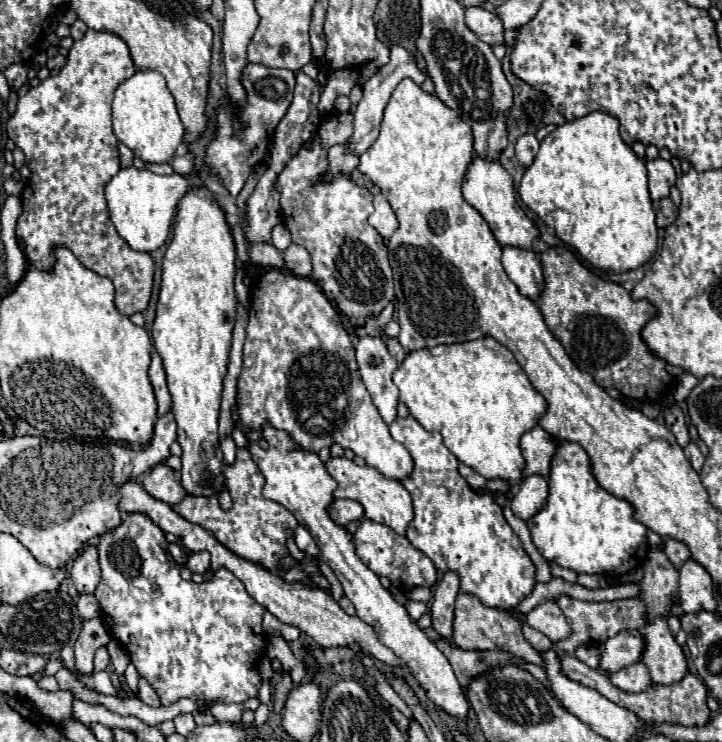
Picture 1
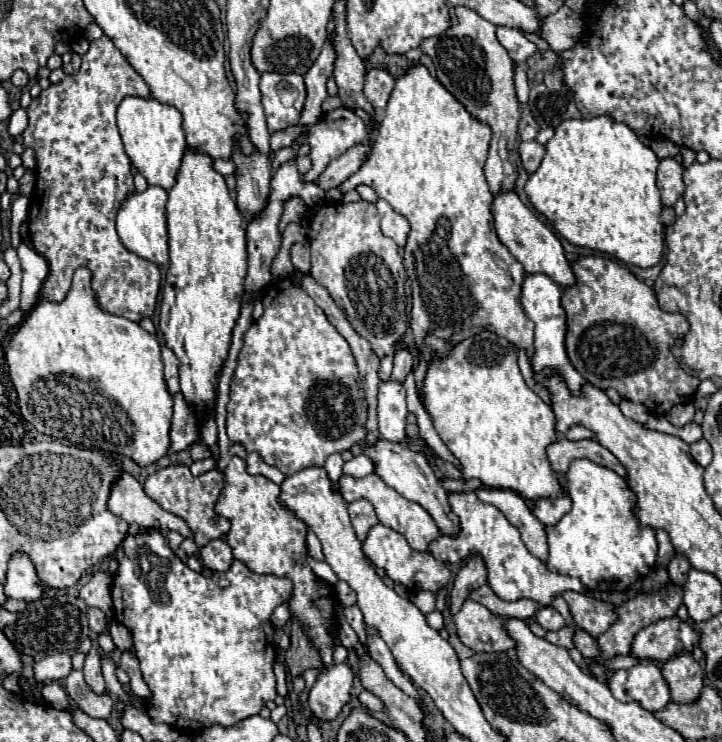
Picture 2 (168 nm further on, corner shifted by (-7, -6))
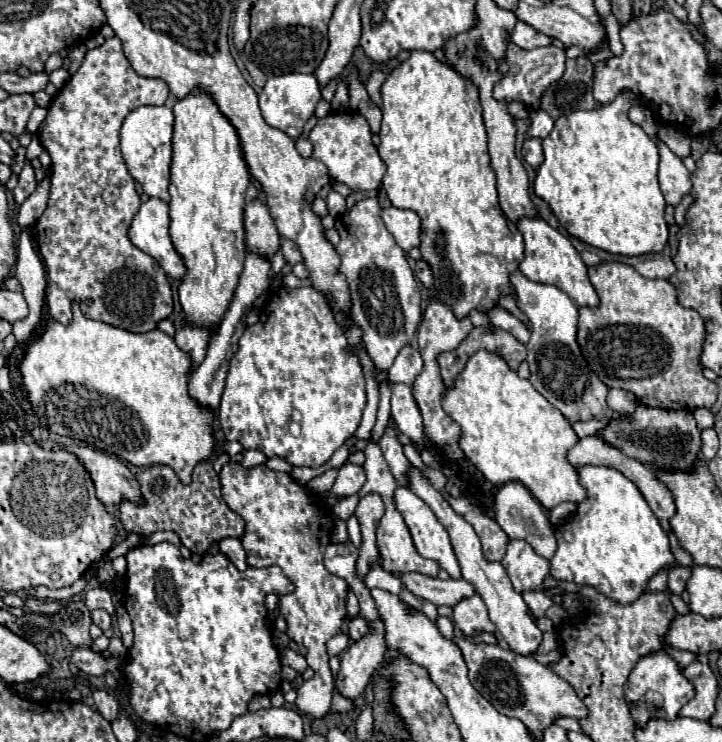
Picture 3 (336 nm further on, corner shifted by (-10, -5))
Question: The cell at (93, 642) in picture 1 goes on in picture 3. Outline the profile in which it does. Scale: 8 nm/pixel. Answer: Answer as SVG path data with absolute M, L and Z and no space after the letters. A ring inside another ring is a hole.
M94 691L94 703L96 703L96 709L100 711L100 715L106 719L106 721L114 721L118 719L118 701L106 693L106 691Z

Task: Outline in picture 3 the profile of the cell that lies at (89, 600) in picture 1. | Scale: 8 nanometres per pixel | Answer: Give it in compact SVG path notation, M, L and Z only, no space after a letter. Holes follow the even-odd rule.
M96 609L96 611L92 611L92 623L96 623L102 631L106 631L106 629L110 629L112 617L104 609Z

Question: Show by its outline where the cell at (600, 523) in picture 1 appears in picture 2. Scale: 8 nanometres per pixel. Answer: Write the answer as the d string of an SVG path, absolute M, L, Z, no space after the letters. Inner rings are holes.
M577 458L571 462L565 476L567 476L567 490L573 506L557 524L545 528L547 542L549 542L547 568L557 574L579 578L583 586L589 590L627 590L629 584L633 584L639 578L645 578L655 566L655 558L657 558L655 530L649 526L639 528L639 522L631 512L635 504L635 496L627 488L625 478L621 478L613 470L589 462L587 458Z

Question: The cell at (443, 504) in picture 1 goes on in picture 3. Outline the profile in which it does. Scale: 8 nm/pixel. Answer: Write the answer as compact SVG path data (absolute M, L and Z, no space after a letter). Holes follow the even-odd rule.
M510 541L502 565L518 593L542 589L542 581L550 571L548 559L540 557L526 541Z

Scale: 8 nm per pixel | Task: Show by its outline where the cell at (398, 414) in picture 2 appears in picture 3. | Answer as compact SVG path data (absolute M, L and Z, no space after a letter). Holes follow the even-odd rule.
M386 427L386 433L378 445L382 449L382 455L384 455L390 471L392 471L398 487L408 487L408 471L412 465L406 459L402 445L396 441L396 435L398 435L398 431L394 427Z

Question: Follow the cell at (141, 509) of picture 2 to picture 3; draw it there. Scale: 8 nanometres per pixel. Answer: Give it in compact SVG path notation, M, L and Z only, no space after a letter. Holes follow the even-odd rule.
M62 445L60 449L76 455L78 461L88 469L96 487L96 497L104 505L118 505L122 499L128 499L132 503L144 501L134 473L118 457L82 445Z

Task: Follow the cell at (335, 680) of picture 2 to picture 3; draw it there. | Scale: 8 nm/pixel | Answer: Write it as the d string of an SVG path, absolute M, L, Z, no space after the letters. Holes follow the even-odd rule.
M376 619L368 627L368 633L342 653L340 673L336 675L336 691L348 699L356 699L366 689L372 673L384 661L384 653L384 621Z

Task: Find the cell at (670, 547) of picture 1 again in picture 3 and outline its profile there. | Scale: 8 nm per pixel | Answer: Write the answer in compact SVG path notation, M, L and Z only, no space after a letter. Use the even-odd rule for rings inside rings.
M676 567L668 571L668 591L674 595L680 595L686 589L686 581L690 577L692 569L690 567Z

